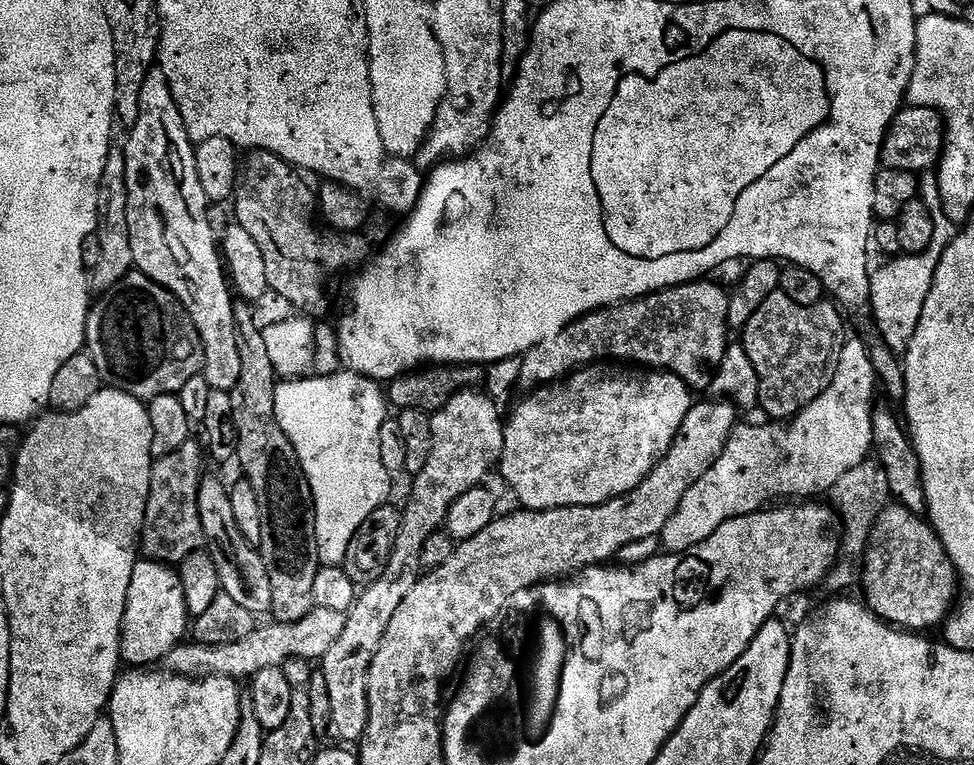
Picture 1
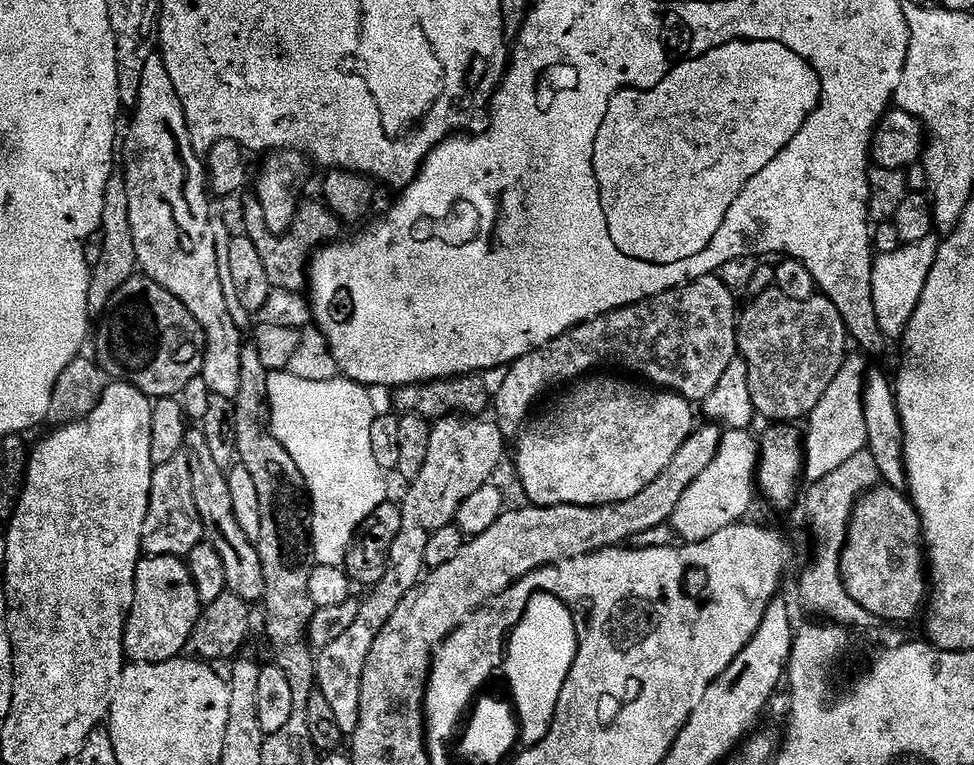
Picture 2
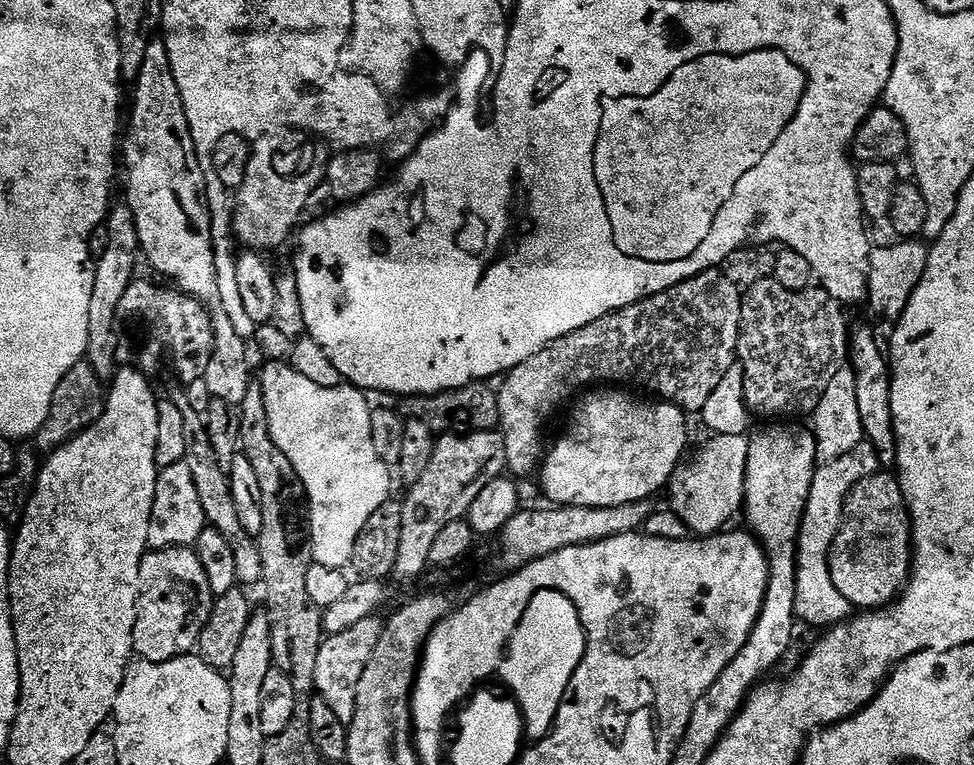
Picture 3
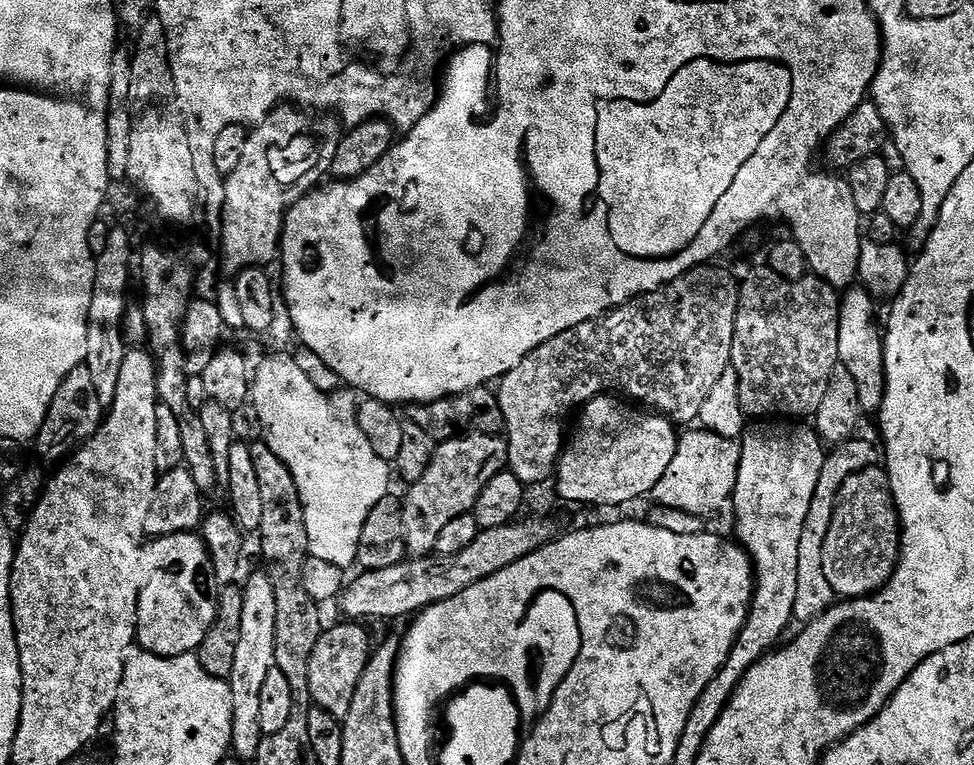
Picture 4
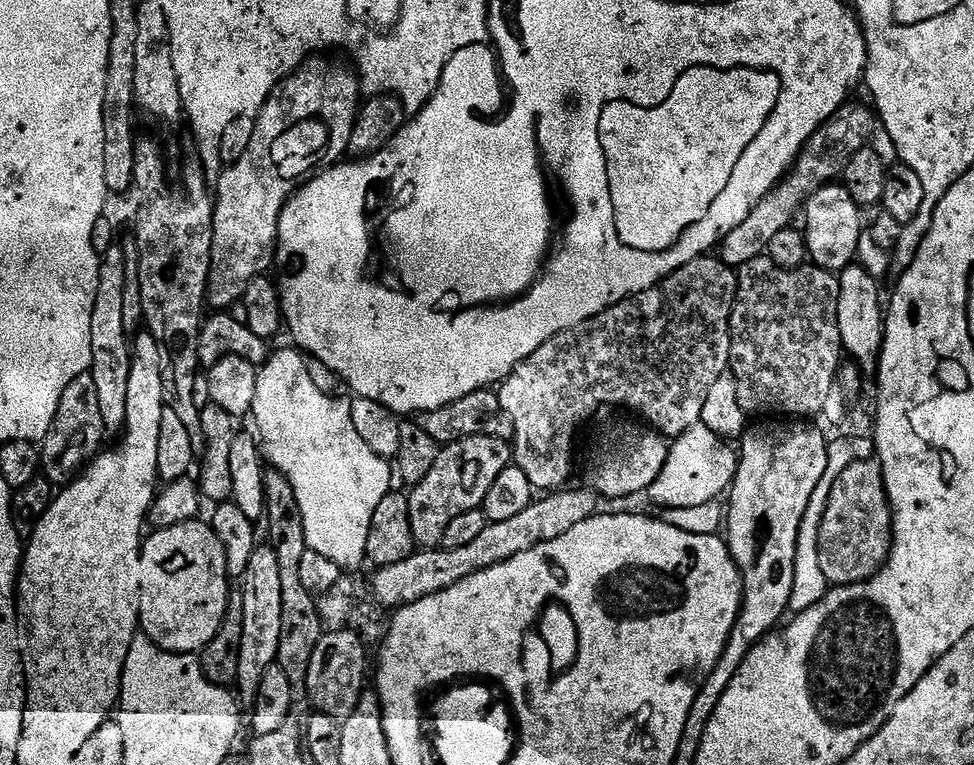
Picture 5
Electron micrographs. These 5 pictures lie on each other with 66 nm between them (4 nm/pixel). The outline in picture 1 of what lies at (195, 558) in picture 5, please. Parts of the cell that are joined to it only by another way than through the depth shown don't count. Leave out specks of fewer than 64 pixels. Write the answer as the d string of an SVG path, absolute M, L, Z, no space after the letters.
M137 559L134 574L130 578L130 594L126 602L126 614L120 631L120 659L128 666L156 666L169 656L189 635L190 617L186 606L186 590L182 590L182 578L175 567L160 564L157 560Z

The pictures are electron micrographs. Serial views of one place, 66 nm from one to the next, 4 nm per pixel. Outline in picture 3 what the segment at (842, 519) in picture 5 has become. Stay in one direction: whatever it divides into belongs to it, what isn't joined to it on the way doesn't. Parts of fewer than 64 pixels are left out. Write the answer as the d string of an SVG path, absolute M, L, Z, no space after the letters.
M881 470L873 474L870 478L864 478L850 490L850 494L844 503L844 518L840 525L840 533L834 538L833 546L829 550L830 575L834 580L834 587L852 604L856 610L884 610L889 607L907 589L908 581L914 572L914 520L910 515L910 504L906 499L906 494L900 489L900 481L895 475L892 476L888 470Z

